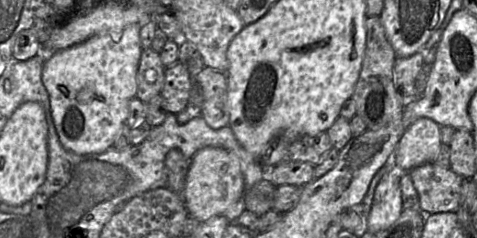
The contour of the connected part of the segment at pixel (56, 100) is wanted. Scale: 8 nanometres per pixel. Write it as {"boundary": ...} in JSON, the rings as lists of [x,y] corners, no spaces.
{"boundary":[[[130,24],[121,33],[98,34],[86,41],[59,50],[48,52],[42,49],[45,62],[42,70],[42,82],[49,99],[52,119],[61,144],[76,154],[99,154],[114,146],[122,126],[129,115],[129,105],[136,97],[137,71],[142,54],[139,24]]]}

